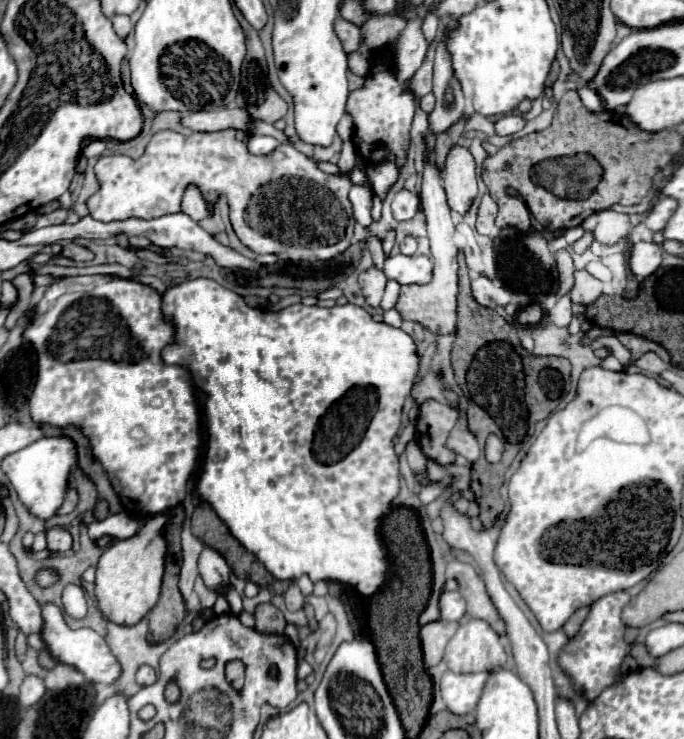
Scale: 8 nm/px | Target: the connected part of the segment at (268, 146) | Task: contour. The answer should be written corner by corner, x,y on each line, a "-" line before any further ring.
252,136
248,138
246,146
250,154
270,154
278,146
278,140
272,136

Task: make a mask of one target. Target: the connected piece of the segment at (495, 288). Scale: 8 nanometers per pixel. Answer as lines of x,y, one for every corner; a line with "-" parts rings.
478,276
472,280
472,294
476,302
486,308
506,306
512,302
512,292
508,292
498,280
490,280
486,276

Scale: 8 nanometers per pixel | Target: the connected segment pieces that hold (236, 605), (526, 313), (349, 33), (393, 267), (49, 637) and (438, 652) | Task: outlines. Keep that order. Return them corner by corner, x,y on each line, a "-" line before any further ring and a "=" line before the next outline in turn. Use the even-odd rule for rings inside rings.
230,586
224,596
226,596
228,604
230,604
230,610
232,610
236,616
238,616
240,612
244,612
244,608
242,608
242,598
240,598
240,594
234,590
234,586
=
532,304
528,308
524,308
520,314
518,314
518,322
528,326
528,324
538,324
542,320
542,310
538,304
=
338,20
336,32
338,32
338,38
340,38
342,44
344,44
346,54
354,52
354,50
360,46
360,38
362,38
362,36
360,36
360,28
358,28
358,26
354,26
354,24
346,22
346,20
=
396,254
386,258
384,274
398,284
430,284
432,260
428,256
=
44,602
40,608
42,608
42,616
44,616
44,626
42,626
40,634
42,634
46,650
52,654
52,658
62,662
62,664
74,666
76,670
80,670
92,682
106,684
106,674
110,674
108,662
116,660
116,656
110,652
106,640
100,634
96,634
92,628
78,628
78,630
70,628
66,624
60,608
52,602
=
436,620
422,626
420,638
422,638
424,662
428,668
436,666
442,660
444,648
456,630
458,630
458,622
446,622
446,620

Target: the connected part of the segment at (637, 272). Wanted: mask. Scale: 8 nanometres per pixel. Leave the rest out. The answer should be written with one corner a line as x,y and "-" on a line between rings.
636,242
632,246
630,252
630,270
638,280
644,280
646,276
650,276
658,266
660,266
660,258
662,250
658,244
654,242

